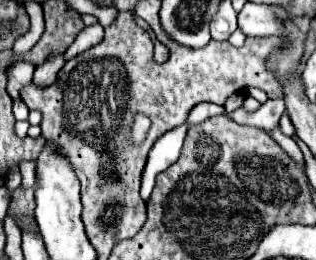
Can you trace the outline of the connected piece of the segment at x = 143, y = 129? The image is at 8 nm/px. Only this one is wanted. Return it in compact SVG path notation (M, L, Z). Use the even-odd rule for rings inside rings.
M137 114L131 127L131 141L133 144L141 144L150 128L151 121L143 114Z

